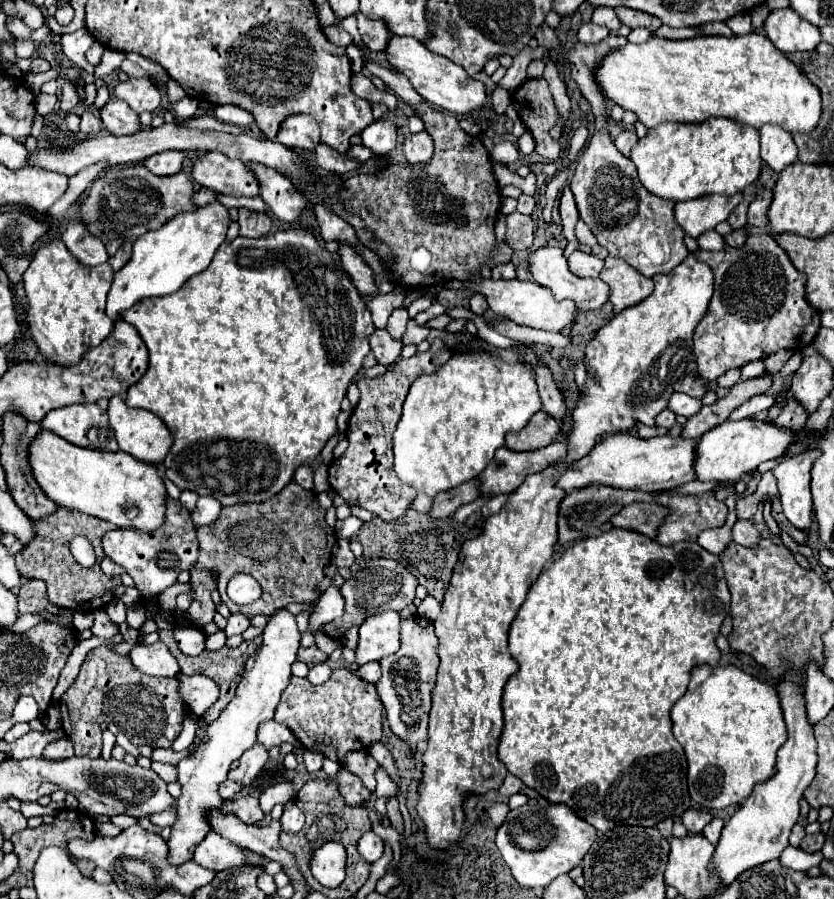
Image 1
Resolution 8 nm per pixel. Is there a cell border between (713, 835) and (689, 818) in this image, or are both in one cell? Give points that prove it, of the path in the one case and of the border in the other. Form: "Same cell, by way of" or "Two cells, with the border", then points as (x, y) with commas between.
Two cells, with the border (702, 834), (703, 829), (707, 826), (707, 823), (710, 823), (714, 819), (714, 817)

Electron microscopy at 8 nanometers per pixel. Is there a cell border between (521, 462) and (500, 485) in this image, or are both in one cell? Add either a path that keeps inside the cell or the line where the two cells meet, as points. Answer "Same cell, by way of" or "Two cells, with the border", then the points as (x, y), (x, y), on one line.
Same cell, by way of (506, 470)

